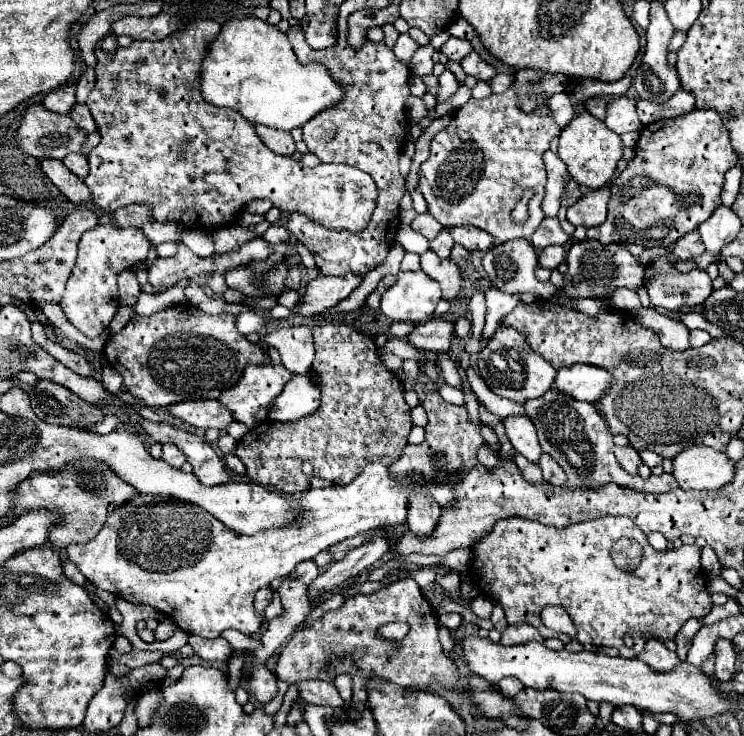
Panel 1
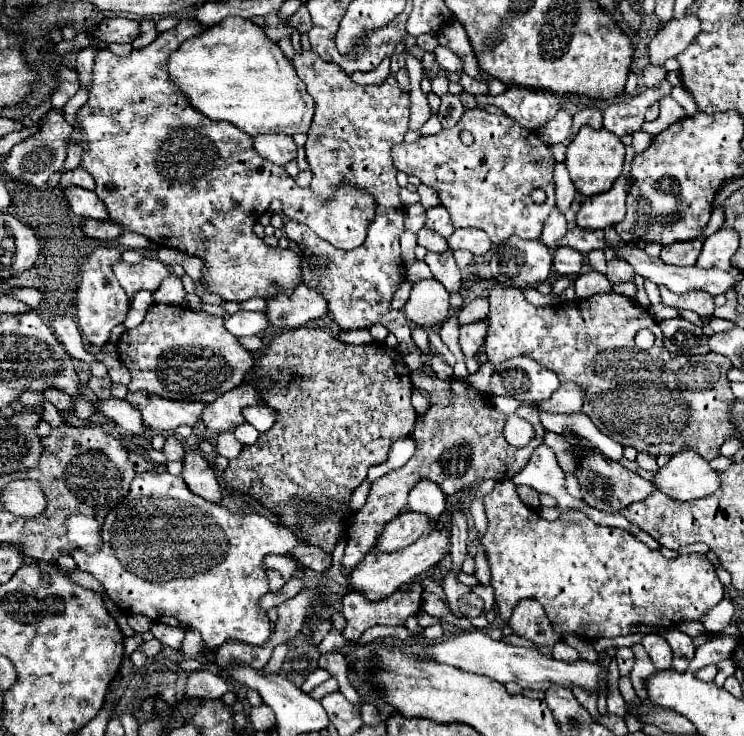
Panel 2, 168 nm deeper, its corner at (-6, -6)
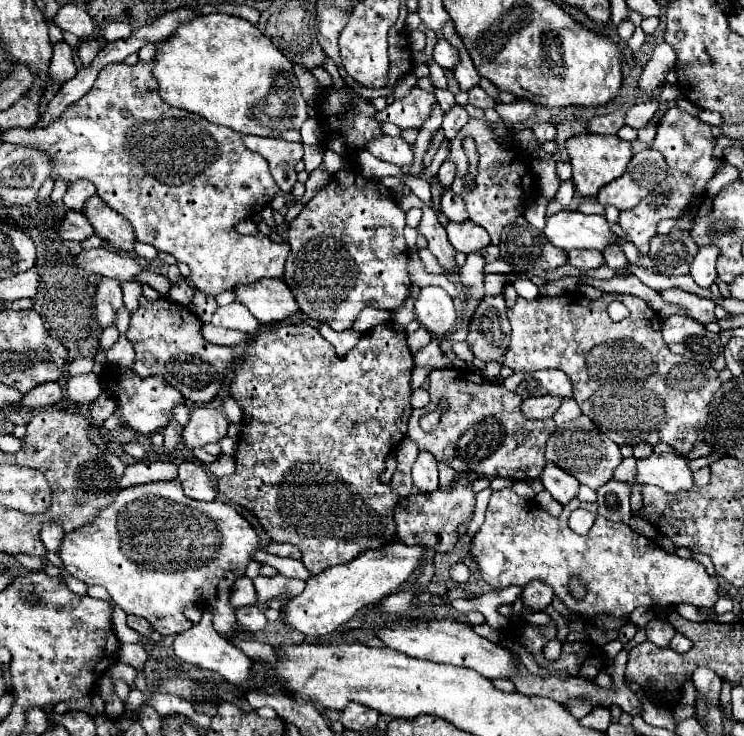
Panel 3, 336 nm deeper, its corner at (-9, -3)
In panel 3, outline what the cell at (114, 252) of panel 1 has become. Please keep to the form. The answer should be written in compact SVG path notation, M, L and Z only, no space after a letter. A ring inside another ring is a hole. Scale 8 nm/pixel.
M101 277L101 281L97 283L95 299L97 299L97 323L105 329L115 323L117 311L125 307L121 283L117 279Z

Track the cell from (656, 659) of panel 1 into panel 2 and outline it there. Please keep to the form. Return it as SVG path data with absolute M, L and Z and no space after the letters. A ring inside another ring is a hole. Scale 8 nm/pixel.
M644 634L640 644L646 648L652 664L658 670L668 670L672 666L672 650L660 634Z

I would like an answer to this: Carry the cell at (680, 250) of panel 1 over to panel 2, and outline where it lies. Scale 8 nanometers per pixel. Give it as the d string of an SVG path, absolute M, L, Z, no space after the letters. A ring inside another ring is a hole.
M700 238L686 240L686 242L674 242L666 248L662 248L660 260L666 264L674 264L674 266L694 266L700 250L702 250Z

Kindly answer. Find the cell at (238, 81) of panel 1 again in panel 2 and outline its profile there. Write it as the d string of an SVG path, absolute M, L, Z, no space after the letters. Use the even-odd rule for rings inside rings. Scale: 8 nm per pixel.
M228 16L222 22L210 26L202 34L186 40L178 52L168 58L168 74L180 94L198 112L210 120L224 120L238 126L248 136L258 134L286 134L294 136L298 132L308 132L314 116L314 100L306 92L306 84L298 78L292 62L282 54L278 44L270 42L260 26L240 16Z

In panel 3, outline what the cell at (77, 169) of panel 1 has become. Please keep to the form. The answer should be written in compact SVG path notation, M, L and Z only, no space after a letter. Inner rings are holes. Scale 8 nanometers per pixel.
M79 179L79 181L75 181L75 183L71 183L71 185L67 187L67 193L65 193L65 197L63 197L63 203L65 203L69 209L81 211L85 199L91 197L91 195L95 195L93 183L89 183L89 181L85 181L85 179Z

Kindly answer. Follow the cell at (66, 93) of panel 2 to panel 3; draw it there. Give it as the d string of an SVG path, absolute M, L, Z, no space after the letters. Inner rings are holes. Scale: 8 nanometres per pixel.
M65 41L57 43L53 47L53 59L51 59L51 65L49 65L51 81L57 83L57 85L63 85L69 79L73 79L75 75L77 75L77 69L73 65L73 49Z

